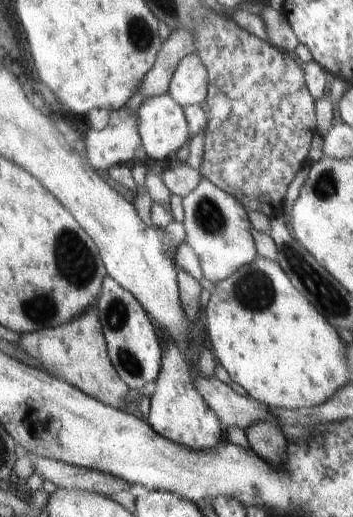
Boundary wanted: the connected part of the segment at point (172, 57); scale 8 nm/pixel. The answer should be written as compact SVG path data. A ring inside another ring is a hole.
M177 27L171 30L168 38L156 55L153 67L143 77L139 91L144 99L167 94L171 77L184 57L195 53L195 39L189 29Z

